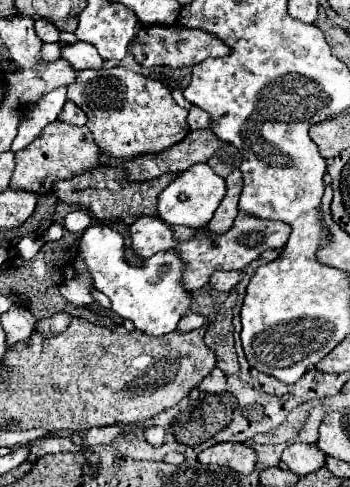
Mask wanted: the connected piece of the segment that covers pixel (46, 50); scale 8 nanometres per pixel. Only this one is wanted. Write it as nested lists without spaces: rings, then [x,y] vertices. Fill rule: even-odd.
[[[45,44],[43,48],[41,48],[41,60],[45,60],[45,62],[53,62],[53,60],[59,60],[59,48],[61,48],[63,44]]]

